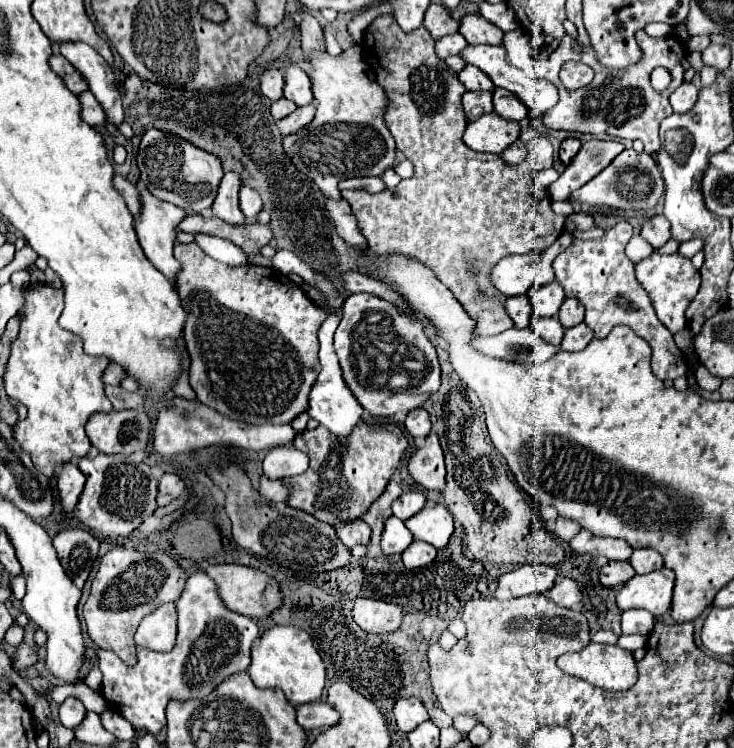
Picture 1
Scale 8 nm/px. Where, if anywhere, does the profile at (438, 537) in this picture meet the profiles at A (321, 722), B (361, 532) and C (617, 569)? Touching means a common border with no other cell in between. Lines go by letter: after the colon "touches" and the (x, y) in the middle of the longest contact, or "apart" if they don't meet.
A: apart
B: apart
C: apart

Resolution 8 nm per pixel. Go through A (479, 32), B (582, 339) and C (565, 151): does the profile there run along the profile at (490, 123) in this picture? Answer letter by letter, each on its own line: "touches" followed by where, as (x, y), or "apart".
A: apart
B: apart
C: apart

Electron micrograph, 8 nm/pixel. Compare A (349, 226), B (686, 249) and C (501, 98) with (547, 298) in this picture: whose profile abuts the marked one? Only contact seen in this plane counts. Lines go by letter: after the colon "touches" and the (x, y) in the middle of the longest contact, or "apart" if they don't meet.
A: apart
B: apart
C: apart

